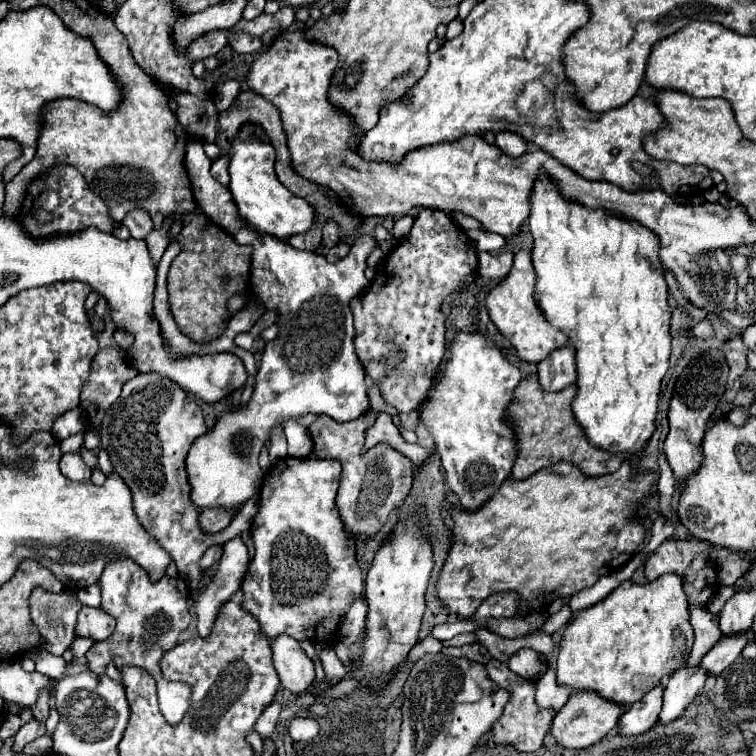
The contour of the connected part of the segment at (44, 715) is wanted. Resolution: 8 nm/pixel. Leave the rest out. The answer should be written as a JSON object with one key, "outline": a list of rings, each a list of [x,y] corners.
{"outline":[[[43,692],[43,694],[39,696],[39,700],[37,700],[37,704],[31,706],[31,710],[33,710],[33,716],[35,716],[39,722],[45,722],[45,720],[49,718],[49,694]]]}

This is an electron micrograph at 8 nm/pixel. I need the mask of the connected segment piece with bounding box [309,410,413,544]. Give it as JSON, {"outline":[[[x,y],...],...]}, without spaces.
{"outline":[[[365,412],[351,422],[337,422],[331,416],[321,414],[315,424],[309,426],[315,454],[319,458],[335,458],[343,464],[341,484],[337,492],[337,510],[341,514],[345,532],[353,542],[371,540],[377,530],[387,522],[393,508],[397,508],[411,490],[413,464],[407,456],[391,448],[389,444],[377,444],[365,450],[365,428],[375,422],[375,412]]]}

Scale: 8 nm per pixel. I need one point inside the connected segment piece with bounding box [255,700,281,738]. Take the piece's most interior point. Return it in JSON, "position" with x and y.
{"position":[266,725]}

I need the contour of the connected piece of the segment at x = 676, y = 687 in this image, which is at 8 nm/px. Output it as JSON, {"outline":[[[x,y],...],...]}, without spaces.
{"outline":[[[679,668],[667,682],[667,688],[663,692],[663,708],[659,714],[661,724],[671,724],[671,720],[677,720],[681,712],[687,710],[691,700],[695,700],[705,686],[707,672],[697,668]]]}

